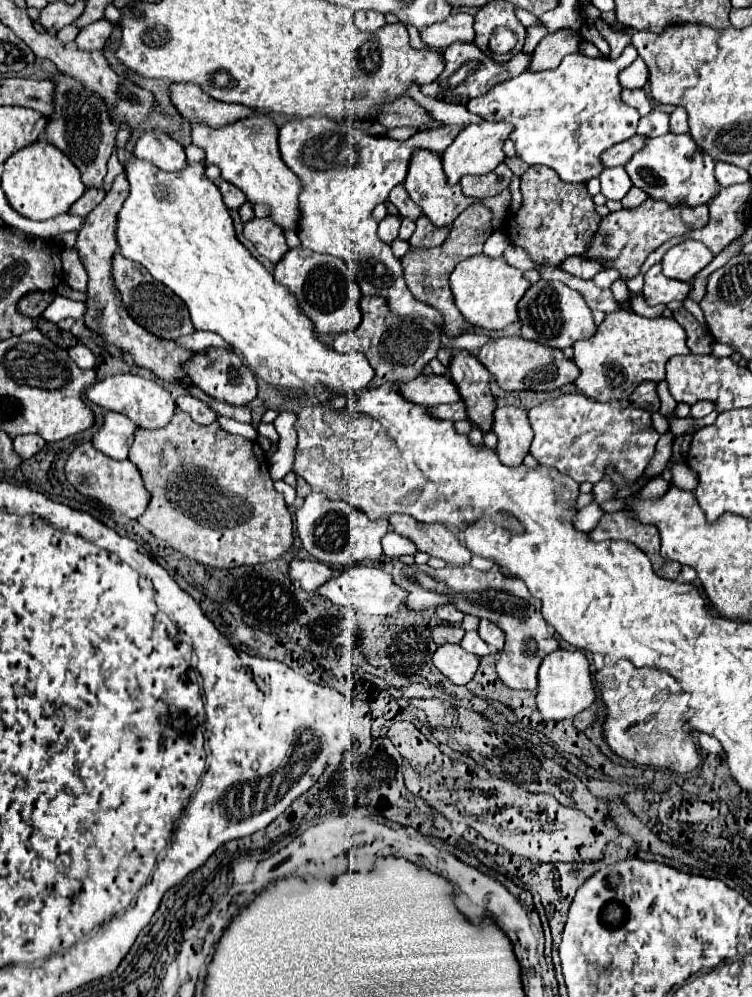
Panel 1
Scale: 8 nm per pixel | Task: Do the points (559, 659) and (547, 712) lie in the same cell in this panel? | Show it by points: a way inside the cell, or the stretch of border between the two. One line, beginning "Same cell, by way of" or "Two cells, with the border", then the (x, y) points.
Same cell, by way of (563, 685)

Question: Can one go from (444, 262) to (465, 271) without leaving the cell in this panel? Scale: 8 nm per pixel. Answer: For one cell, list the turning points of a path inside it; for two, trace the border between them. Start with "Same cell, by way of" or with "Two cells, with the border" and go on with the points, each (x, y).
Two cells, with the border (473, 327), (473, 324), (463, 317), (463, 314), (458, 310), (454, 302), (449, 277), (460, 262), (463, 262), (466, 258), (483, 253)

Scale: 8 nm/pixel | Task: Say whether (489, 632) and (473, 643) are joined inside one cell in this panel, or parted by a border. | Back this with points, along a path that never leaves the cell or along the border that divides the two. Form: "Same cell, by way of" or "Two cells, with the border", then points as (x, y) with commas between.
Two cells, with the border (477, 630), (478, 634), (480, 635), (480, 638), (482, 638), (482, 640), (488, 646), (491, 646), (491, 649), (493, 649), (494, 654)

